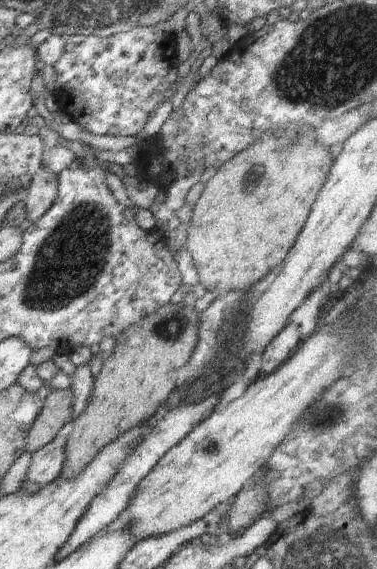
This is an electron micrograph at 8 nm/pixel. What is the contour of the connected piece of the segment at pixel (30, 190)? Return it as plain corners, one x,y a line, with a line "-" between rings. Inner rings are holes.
41,168
35,173
26,187
26,219
33,223
45,216
58,195
58,177
56,173

